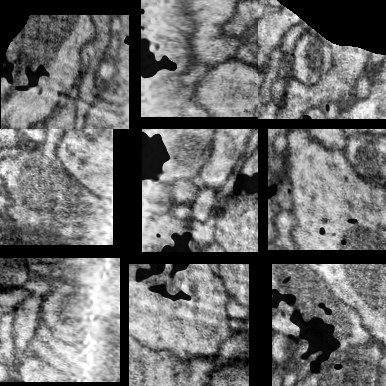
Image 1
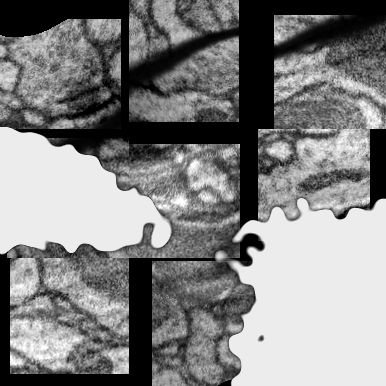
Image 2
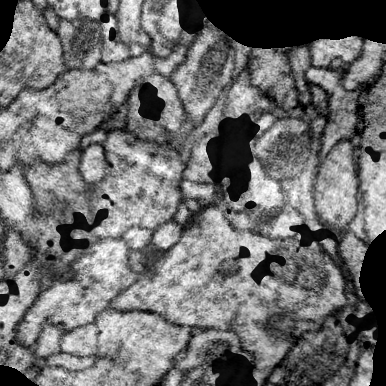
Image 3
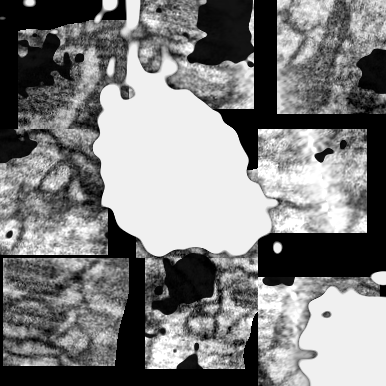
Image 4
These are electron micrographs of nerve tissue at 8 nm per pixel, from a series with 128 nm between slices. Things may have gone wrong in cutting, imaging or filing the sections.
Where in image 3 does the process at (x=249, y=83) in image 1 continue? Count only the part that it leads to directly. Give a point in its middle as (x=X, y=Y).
(x=203, y=167)

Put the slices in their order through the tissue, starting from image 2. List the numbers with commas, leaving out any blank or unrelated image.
2, 3, 4, 1

